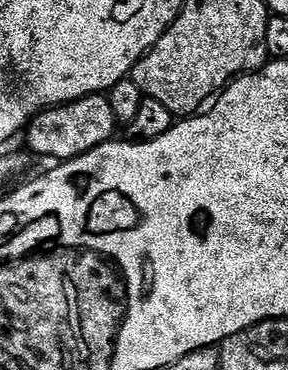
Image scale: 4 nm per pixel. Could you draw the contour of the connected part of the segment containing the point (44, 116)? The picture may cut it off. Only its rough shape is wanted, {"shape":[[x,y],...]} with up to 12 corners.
{"shape":[[109,95],[45,108],[25,147],[54,162],[115,139]]}

